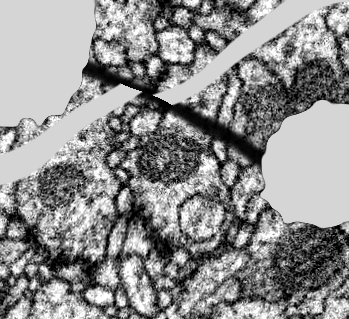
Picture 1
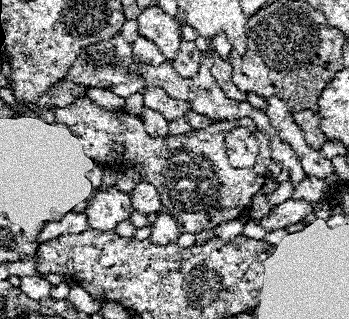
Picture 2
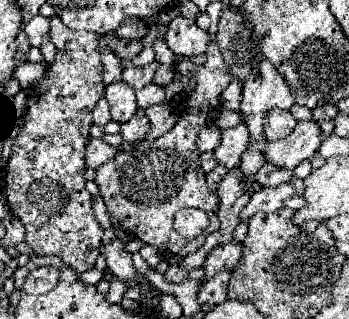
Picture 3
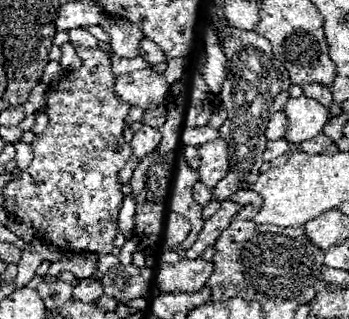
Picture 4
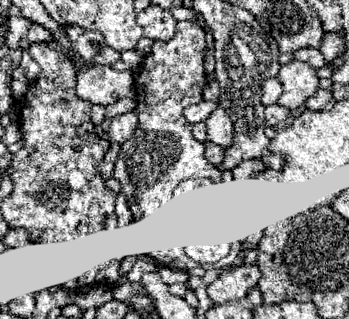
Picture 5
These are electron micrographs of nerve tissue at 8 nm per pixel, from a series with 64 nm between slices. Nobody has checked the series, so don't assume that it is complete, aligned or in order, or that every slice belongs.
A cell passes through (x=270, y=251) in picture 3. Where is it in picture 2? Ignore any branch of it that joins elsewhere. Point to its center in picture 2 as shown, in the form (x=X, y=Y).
(x=292, y=52)

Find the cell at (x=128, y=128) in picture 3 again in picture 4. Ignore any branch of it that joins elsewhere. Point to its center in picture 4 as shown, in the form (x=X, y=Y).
(x=147, y=139)

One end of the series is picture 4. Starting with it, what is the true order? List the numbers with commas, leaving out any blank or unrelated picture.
4, 5, 1, 2, 3

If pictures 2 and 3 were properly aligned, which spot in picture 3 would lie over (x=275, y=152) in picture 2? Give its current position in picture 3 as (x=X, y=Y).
(x=187, y=260)

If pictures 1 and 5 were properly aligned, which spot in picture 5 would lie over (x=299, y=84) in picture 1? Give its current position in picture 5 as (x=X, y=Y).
(x=271, y=22)

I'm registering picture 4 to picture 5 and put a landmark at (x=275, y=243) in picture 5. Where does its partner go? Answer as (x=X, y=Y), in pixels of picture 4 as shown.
(x=237, y=241)

